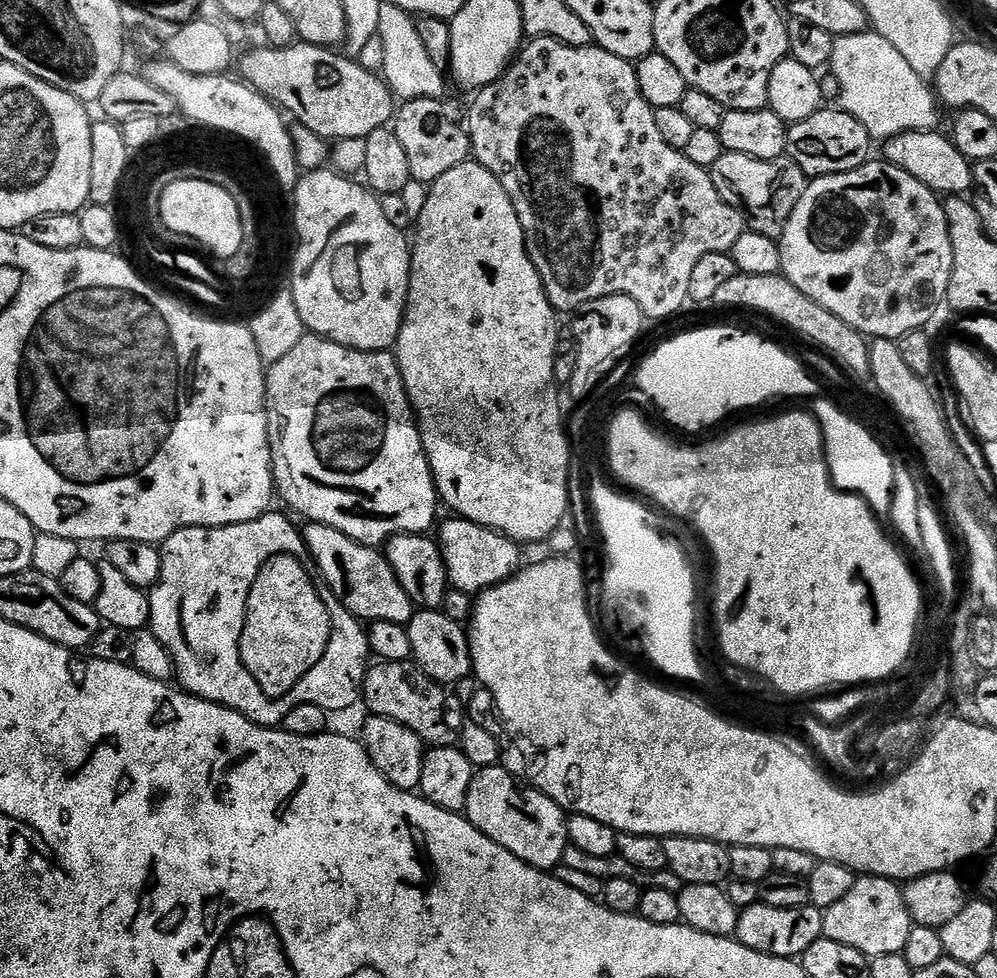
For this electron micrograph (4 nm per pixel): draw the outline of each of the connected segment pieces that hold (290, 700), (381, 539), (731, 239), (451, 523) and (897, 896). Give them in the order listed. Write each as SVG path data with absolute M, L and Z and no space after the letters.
M269 510L264 515L250 522L218 526L217 528L179 528L169 540L163 541L160 548L162 570L158 582L152 589L150 602L150 618L148 619L152 633L170 650L170 658L176 667L175 679L183 691L200 700L209 700L224 708L242 714L250 722L263 728L280 728L286 714L294 710L294 706L313 704L322 711L335 714L347 708L359 705L364 691L364 679L370 667L370 649L368 647L367 627L346 607L330 590L325 580L317 579L315 586L330 614L332 633L325 653L318 664L310 669L297 685L284 697L272 699L259 689L258 682L251 677L250 671L243 665L240 657L240 639L242 638L244 616L247 614L247 596L250 594L258 572L267 560L278 555L290 555L304 558L308 556L308 548L304 544L304 534L299 527L295 528L282 513Z
M306 334L290 354L270 364L264 378L264 403L268 405L268 449L272 452L272 478L275 491L279 499L281 496L298 515L305 516L303 518L305 521L325 524L354 538L359 544L369 546L387 545L393 536L400 536L403 532L427 533L428 527L432 523L433 525L437 523L436 483L432 477L430 462L426 458L426 450L422 446L420 428L416 425L416 413L408 401L400 367L391 351L359 352L357 348L335 344L333 340L326 340L322 336Z
M554 38L529 39L521 47L516 59L509 64L508 71L499 80L479 89L475 96L476 101L468 112L468 120L466 119L466 131L472 140L472 156L479 164L486 166L486 170L490 170L490 174L494 174L498 182L502 182L506 194L510 194L518 222L522 222L528 256L542 278L552 307L561 313L575 313L598 298L629 296L631 300L638 302L649 321L668 320L675 312L682 311L684 304L689 303L690 277L699 260L706 254L731 253L734 242L738 242L738 238L742 238L746 231L744 214L722 200L722 194L718 194L712 181L711 171L702 166L694 166L694 162L690 162L684 152L674 150L674 146L669 146L662 139L662 133L658 131L656 109L648 105L646 98L642 98L636 64L633 61L618 58L599 46L575 48Z
M453 515L444 525L441 523L438 543L446 566L449 585L463 592L479 594L492 588L503 580L510 580L522 567L520 561L521 545L501 532L478 526L474 522Z
M861 875L849 892L839 902L834 902L834 906L823 909L823 913L823 939L842 942L842 946L851 946L869 958L903 952L914 926L901 885L885 876Z

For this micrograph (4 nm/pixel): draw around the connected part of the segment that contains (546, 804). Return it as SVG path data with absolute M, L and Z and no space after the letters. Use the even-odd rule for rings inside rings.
M503 766L481 768L473 775L464 812L486 838L498 842L498 846L506 846L510 854L535 868L555 869L564 851L569 851L568 816L564 809L537 788L525 786Z

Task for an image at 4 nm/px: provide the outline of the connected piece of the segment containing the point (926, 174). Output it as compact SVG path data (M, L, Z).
M940 130L903 132L883 141L882 148L884 148L882 156L887 163L898 166L898 170L906 170L906 174L910 174L910 178L918 178L918 182L922 182L922 186L926 186L941 197L964 196L973 191L973 161L967 160L962 154L962 150L958 150L951 135L944 133L943 136Z

